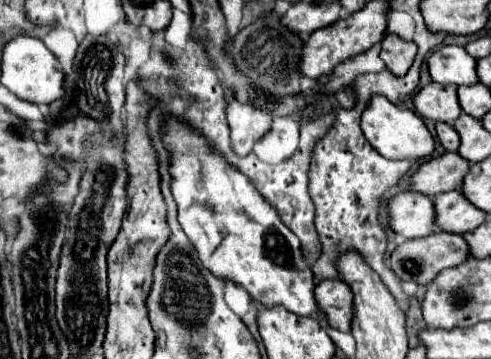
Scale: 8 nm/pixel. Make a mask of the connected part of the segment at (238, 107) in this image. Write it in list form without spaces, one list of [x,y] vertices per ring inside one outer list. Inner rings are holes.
[[[232,95],[226,107],[228,125],[230,125],[230,143],[238,157],[246,157],[252,151],[252,145],[270,129],[272,115],[260,109],[254,109],[250,103],[242,105]]]

